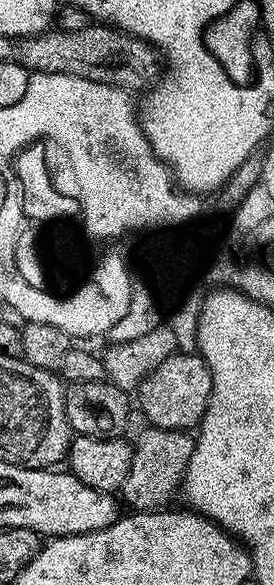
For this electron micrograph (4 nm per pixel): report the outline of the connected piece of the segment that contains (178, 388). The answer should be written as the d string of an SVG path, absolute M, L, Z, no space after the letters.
M197 353L170 355L168 361L161 363L140 387L142 411L150 422L147 424L160 431L193 432L201 424L208 409L213 388L214 377L210 373L210 366L204 362L201 355Z

